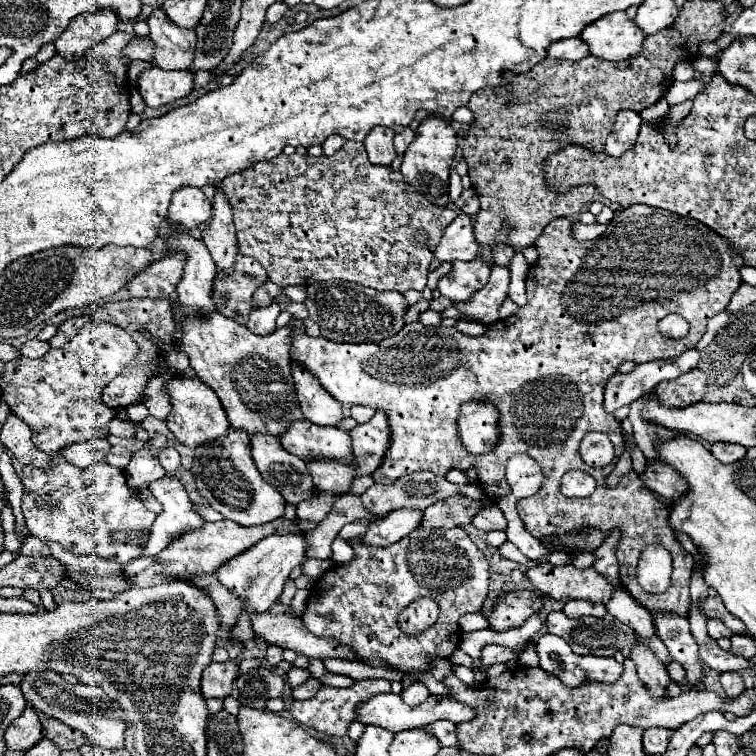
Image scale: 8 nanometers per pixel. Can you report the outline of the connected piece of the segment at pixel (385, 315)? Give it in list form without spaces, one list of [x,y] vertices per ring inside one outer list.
[[[320,282],[308,286],[306,308],[310,318],[320,326],[324,338],[334,342],[380,342],[404,328],[404,314],[410,308],[400,292],[380,292],[354,282]]]

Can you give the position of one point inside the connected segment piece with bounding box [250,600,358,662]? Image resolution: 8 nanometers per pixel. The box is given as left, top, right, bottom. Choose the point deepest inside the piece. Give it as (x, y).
(279, 625)

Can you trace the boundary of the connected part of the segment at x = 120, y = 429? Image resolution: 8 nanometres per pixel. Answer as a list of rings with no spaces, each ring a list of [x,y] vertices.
[[[112,418],[110,424],[108,424],[106,434],[118,436],[118,438],[132,438],[134,436],[134,430],[136,430],[136,424],[124,422],[124,420],[118,420],[118,418]]]

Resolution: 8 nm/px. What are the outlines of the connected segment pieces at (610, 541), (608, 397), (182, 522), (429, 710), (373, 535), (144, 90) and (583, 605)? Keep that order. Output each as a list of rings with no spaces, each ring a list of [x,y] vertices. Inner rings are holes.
[[[614,528],[614,532],[608,534],[606,542],[602,544],[602,548],[598,548],[598,550],[594,552],[594,556],[596,556],[594,568],[596,568],[600,574],[604,574],[608,580],[612,580],[612,582],[618,580],[618,562],[614,562],[614,560],[616,560],[614,550],[618,548],[618,538],[620,538],[620,532]]]
[[[690,348],[674,360],[646,362],[642,366],[636,366],[634,372],[628,372],[628,374],[616,372],[614,376],[610,376],[604,388],[604,410],[614,412],[620,406],[632,404],[646,392],[654,390],[656,384],[664,380],[674,380],[694,370],[694,366],[698,364],[698,358],[700,358],[700,352],[696,348]]]
[[[164,476],[148,484],[152,496],[164,506],[164,512],[156,516],[152,524],[152,536],[142,550],[142,556],[156,556],[170,544],[170,536],[176,532],[188,532],[204,526],[204,520],[194,512],[192,502],[176,476]]]
[[[378,694],[370,700],[366,700],[360,708],[358,708],[358,720],[362,724],[372,724],[372,726],[380,726],[380,728],[386,728],[390,730],[392,734],[396,732],[402,732],[402,730],[414,730],[414,728],[420,728],[420,726],[426,726],[426,724],[432,724],[436,720],[450,720],[454,724],[462,724],[462,722],[468,722],[474,718],[474,710],[458,700],[452,700],[452,698],[446,698],[446,696],[430,696],[426,702],[418,704],[418,706],[408,706],[402,702],[402,696],[396,696],[396,694]]]
[[[400,508],[398,512],[390,512],[390,516],[368,526],[368,532],[366,536],[362,536],[362,542],[374,546],[390,546],[400,538],[408,536],[416,526],[420,526],[422,516],[424,512],[418,508]]]
[[[156,66],[144,70],[138,76],[138,92],[150,108],[172,104],[192,92],[192,72],[176,70],[166,72]]]
[[[570,600],[570,602],[566,602],[562,612],[570,618],[580,618],[580,616],[602,618],[606,614],[606,606],[604,604],[590,604],[588,600]]]

